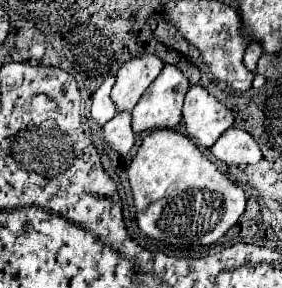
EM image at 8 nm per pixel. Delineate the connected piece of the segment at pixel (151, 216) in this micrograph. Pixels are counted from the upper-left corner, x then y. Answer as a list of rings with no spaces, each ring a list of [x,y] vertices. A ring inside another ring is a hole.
[[[173,130],[147,134],[129,166],[129,184],[139,230],[173,246],[209,246],[245,212],[245,192],[209,162],[195,142]]]

